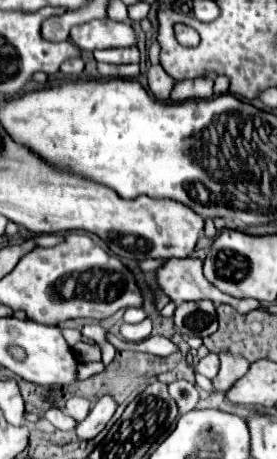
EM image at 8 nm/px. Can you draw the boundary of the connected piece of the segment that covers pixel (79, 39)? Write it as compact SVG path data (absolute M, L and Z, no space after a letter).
M94 19L84 25L78 25L70 31L70 39L82 51L96 49L116 49L116 47L134 47L138 43L136 33L130 23L120 23L114 19Z

